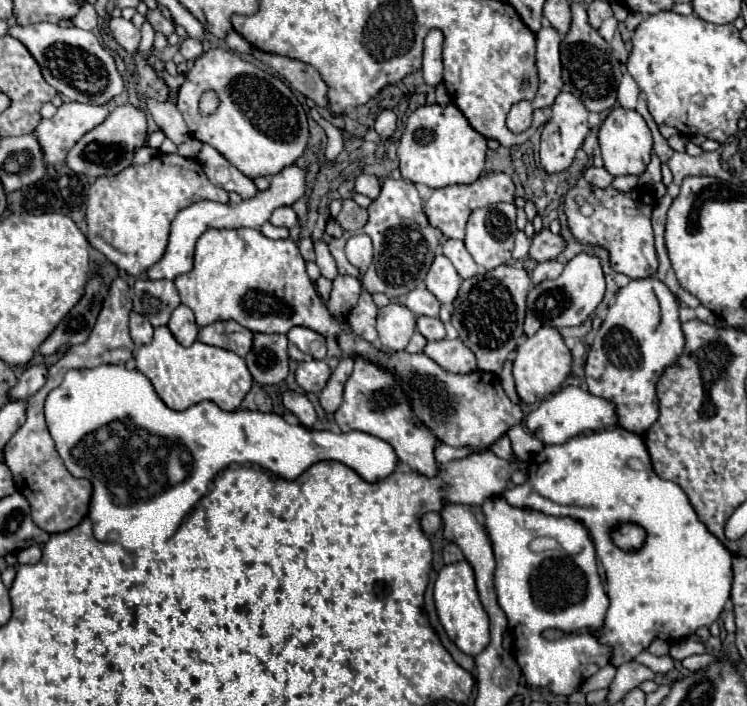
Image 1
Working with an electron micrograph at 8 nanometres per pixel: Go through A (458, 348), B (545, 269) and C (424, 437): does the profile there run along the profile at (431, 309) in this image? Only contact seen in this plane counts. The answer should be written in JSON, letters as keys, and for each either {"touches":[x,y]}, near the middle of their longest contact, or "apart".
{"A":"apart","B":"apart","C":"apart"}

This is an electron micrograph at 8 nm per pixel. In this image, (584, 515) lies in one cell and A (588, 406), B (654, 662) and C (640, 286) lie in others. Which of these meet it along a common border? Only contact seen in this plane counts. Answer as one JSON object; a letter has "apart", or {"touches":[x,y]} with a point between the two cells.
{"A":{"touches":[579,434]},"B":{"touches":[639,653]},"C":{"touches":[630,431]}}

